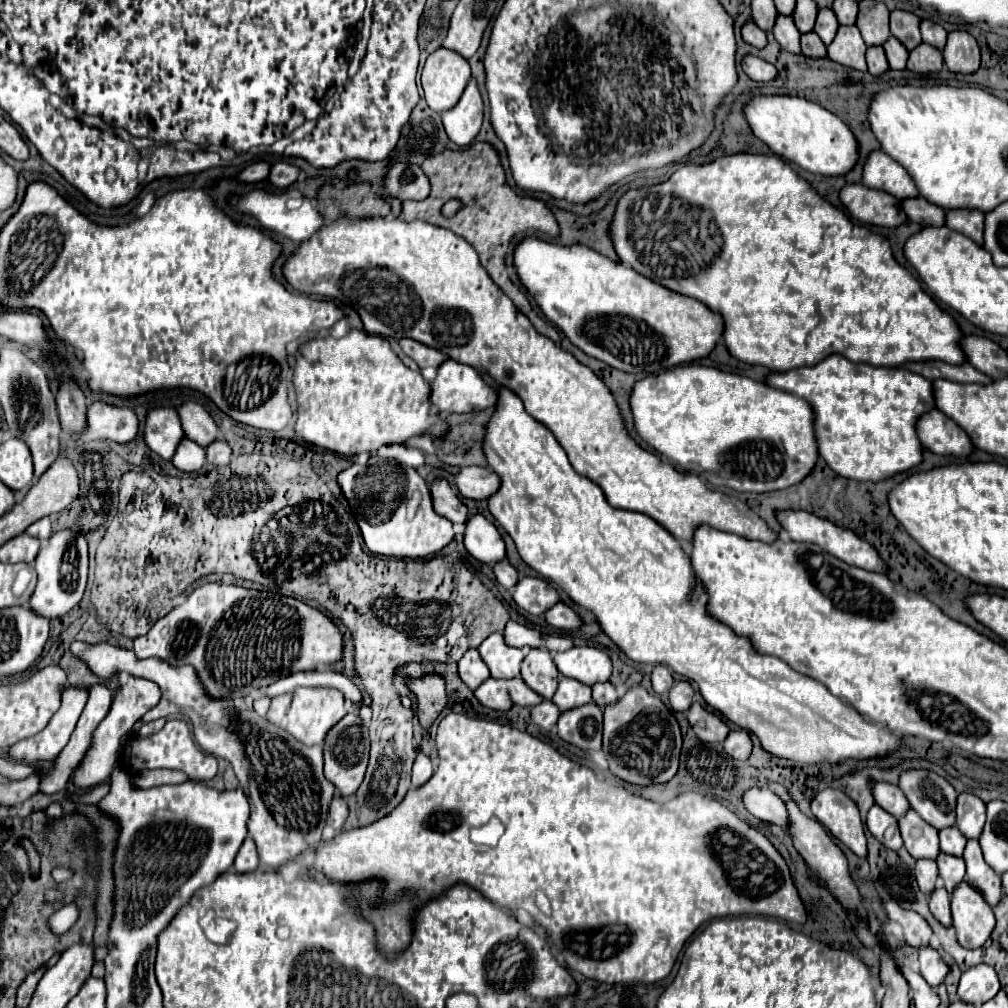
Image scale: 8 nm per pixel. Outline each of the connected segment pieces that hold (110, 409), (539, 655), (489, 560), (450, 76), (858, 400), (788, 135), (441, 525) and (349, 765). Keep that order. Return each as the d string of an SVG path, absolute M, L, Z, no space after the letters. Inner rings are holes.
M94 402L88 408L88 430L80 440L112 440L130 444L138 436L138 416L130 408L116 408L104 402Z
M530 648L522 662L522 680L542 698L552 698L558 688L558 678L560 672L552 662L550 652L544 648Z
M476 514L466 522L464 546L476 560L490 566L506 558L506 544L500 532L482 514Z
M448 48L434 50L426 58L426 64L422 70L422 88L424 88L424 96L426 96L428 106L434 112L446 112L446 110L454 108L456 102L460 100L468 80L470 80L470 64L464 56L458 56L458 52L450 52Z
M830 354L818 366L768 374L766 384L792 392L812 406L818 454L836 474L850 480L882 480L920 464L922 446L916 436L916 420L934 408L930 380L906 368L856 364L840 354Z
M752 96L744 106L744 118L754 136L774 154L812 174L842 176L856 164L858 142L850 128L838 116L810 100L798 96Z
M370 456L366 466L352 464L342 470L338 474L338 486L342 488L342 494L346 496L360 526L364 544L372 554L424 558L440 552L454 538L452 522L434 512L426 480L410 466L404 468L400 464L386 464L378 456ZM414 494L420 494L420 498L412 504Z
M346 714L326 736L324 742L324 776L340 790L344 798L352 796L364 780L366 766L370 756L370 738L368 728L356 714Z

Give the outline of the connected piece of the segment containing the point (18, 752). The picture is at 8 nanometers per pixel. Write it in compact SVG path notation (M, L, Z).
M68 687L62 694L62 706L50 720L50 724L36 736L16 742L10 748L10 754L20 760L52 760L56 758L66 742L70 740L70 734L82 714L88 697L85 688Z

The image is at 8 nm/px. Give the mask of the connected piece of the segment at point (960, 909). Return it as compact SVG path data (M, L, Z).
M966 882L952 892L952 926L964 948L982 946L994 930L994 912Z

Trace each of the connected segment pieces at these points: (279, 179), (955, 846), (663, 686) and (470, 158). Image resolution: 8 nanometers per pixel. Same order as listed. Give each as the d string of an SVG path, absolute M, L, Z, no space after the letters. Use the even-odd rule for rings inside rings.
M278 162L272 166L268 180L278 188L288 188L298 178L298 174L300 174L298 166L288 164L288 162Z
M944 828L940 832L940 850L952 856L962 856L966 846L966 838L958 832L958 828Z
M658 664L658 666L654 668L654 672L652 672L652 688L654 688L654 692L656 692L656 694L662 694L662 692L670 690L672 684L674 684L674 678L672 678L670 668Z
M474 142L472 146L462 148L462 152L460 150L456 150L456 152L444 150L440 154L428 156L422 162L422 170L430 178L430 186L432 186L430 196L426 200L418 200L418 202L404 200L402 202L402 218L406 222L424 220L434 226L444 226L444 228L452 230L454 234L462 236L468 244L474 246L474 250L480 256L480 264L486 266L486 272L490 274L490 278L514 302L514 306L524 316L528 316L528 320L534 324L534 328L542 336L548 336L554 342L560 342L558 330L548 320L542 320L538 316L538 312L534 312L534 308L530 306L530 302L528 302L526 294L520 290L520 286L510 282L510 274L504 266L504 252L506 252L508 242L514 234L518 234L526 228L536 228L536 230L542 230L550 236L558 234L558 224L554 220L554 214L548 210L548 206L538 198L522 198L508 186L504 168L500 164L500 156L486 142ZM450 198L460 198L464 202L464 208L458 212L458 216L444 218L444 216L440 216L440 208Z

